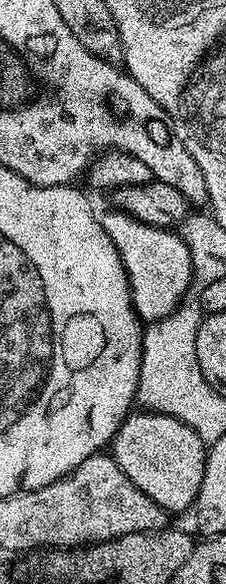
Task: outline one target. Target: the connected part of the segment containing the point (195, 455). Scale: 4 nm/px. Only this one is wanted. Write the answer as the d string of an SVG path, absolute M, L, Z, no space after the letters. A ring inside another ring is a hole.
M135 410L126 416L109 445L110 455L114 456L117 466L129 478L129 482L133 482L137 490L149 494L149 498L153 498L153 502L157 502L157 506L161 506L168 514L183 512L186 508L188 511L194 505L201 490L201 478L205 478L207 449L208 445L193 430L189 430L185 422L146 410Z

